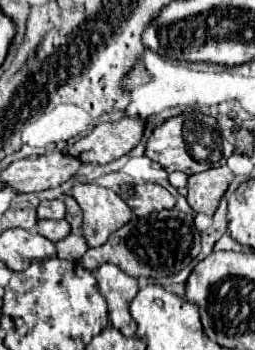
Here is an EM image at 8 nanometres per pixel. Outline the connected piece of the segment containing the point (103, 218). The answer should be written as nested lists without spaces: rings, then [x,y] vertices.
[[[75,184],[71,188],[71,196],[75,196],[83,210],[81,228],[89,246],[103,246],[107,238],[131,218],[131,208],[111,188]]]

